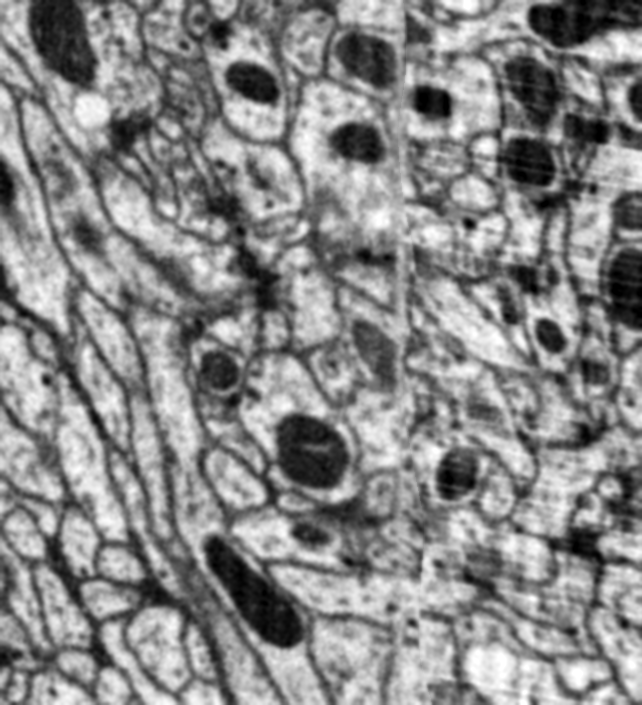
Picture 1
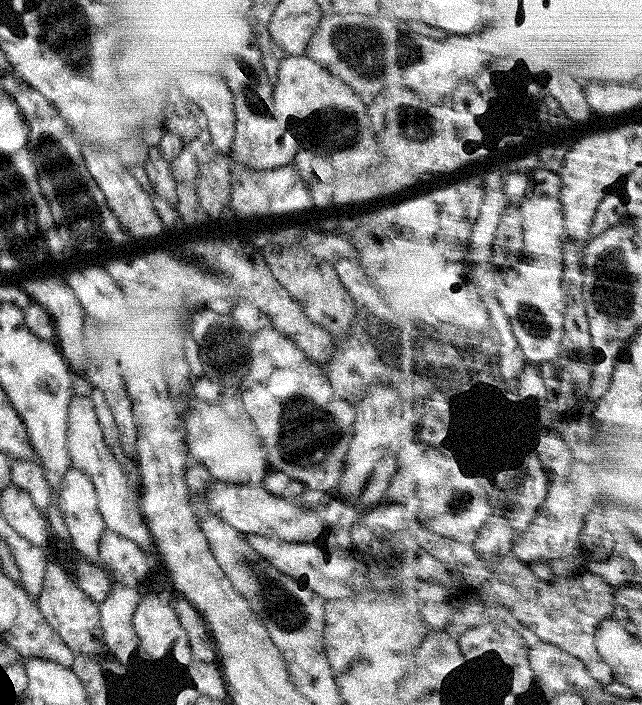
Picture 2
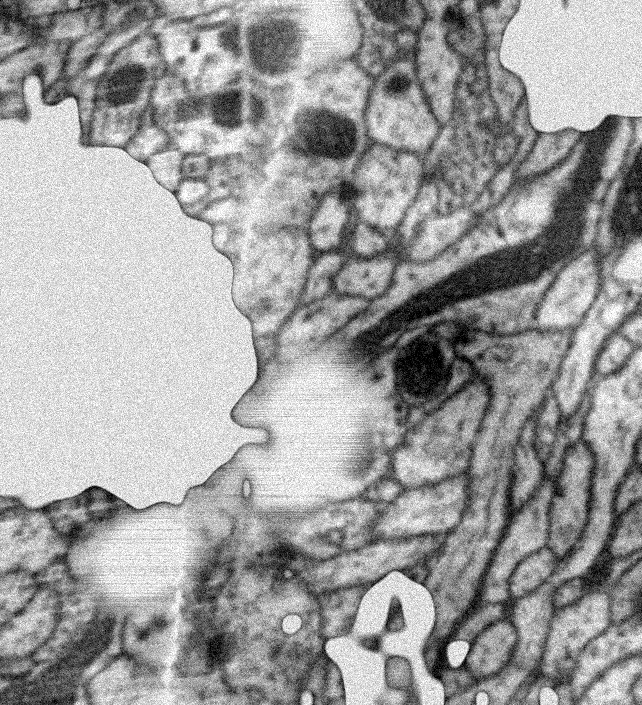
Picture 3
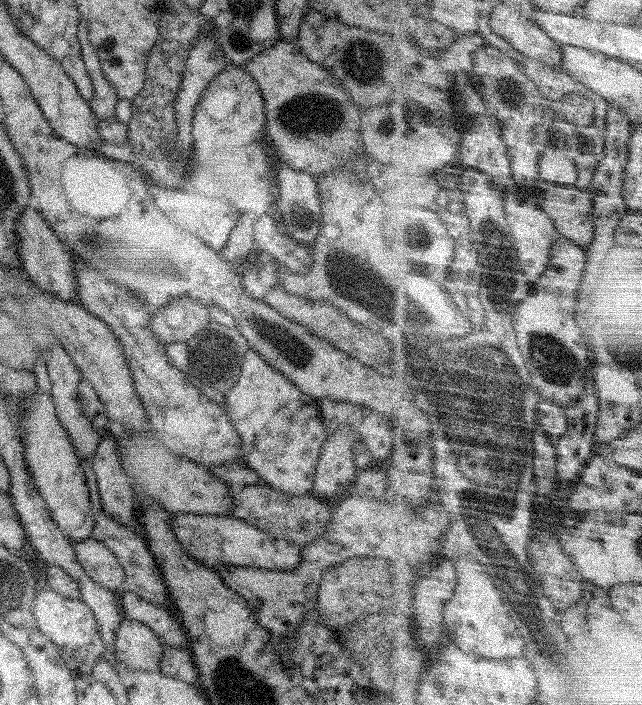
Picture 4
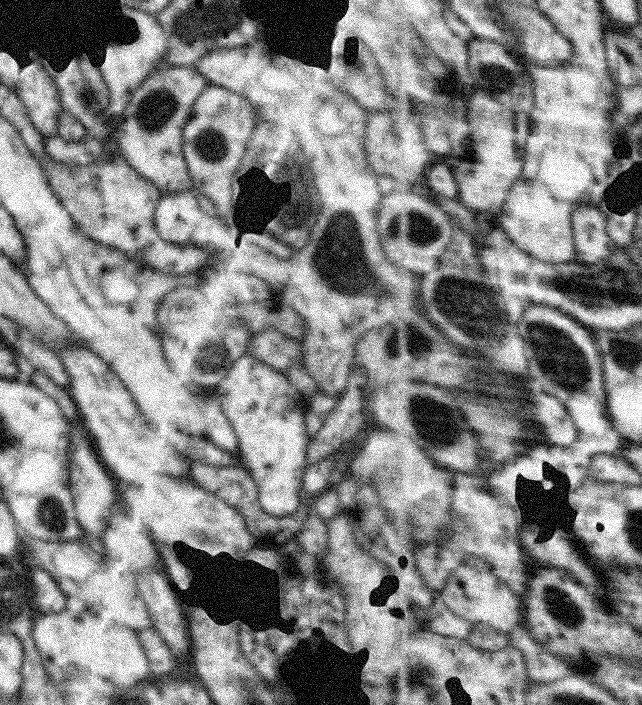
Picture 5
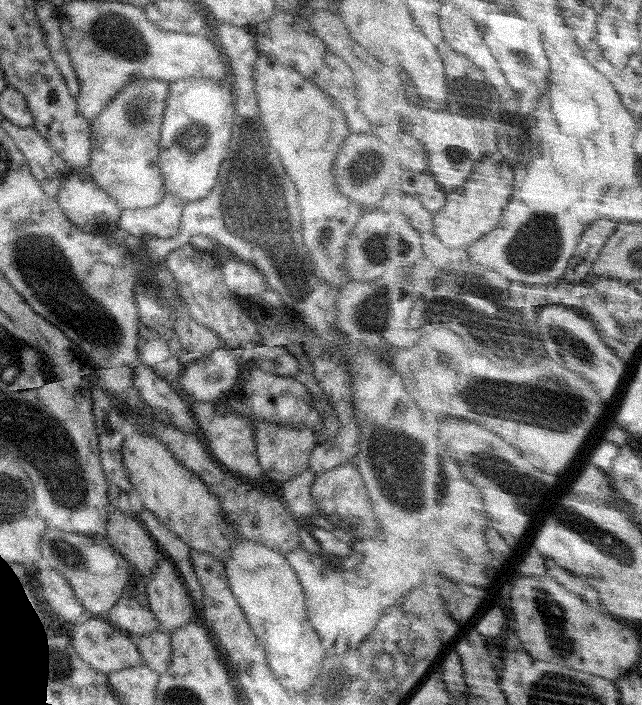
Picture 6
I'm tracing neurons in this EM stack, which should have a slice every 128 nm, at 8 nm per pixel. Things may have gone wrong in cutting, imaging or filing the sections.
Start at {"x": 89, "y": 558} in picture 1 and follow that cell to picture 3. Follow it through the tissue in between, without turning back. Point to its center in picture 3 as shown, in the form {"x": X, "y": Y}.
{"x": 569, "y": 514}

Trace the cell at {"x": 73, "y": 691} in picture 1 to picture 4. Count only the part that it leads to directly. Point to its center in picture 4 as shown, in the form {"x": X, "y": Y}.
{"x": 16, "y": 679}

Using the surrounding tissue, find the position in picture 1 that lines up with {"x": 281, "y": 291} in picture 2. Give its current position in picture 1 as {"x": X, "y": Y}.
{"x": 276, "y": 317}

